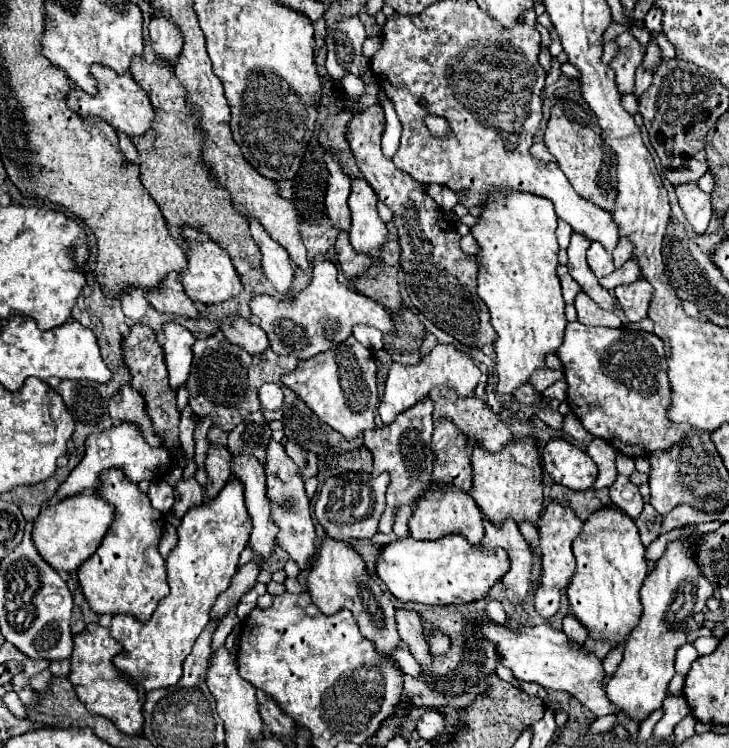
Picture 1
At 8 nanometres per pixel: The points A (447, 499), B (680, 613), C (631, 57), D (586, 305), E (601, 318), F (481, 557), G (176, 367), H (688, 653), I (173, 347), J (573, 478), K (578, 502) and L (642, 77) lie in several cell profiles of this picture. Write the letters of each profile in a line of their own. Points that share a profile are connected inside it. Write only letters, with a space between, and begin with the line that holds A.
A
B
C
D E
F
G I
H
J
K
L

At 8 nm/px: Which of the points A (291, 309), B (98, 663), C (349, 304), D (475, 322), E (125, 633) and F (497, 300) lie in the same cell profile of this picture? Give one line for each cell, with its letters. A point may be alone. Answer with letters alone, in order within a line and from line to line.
A C
B
D
E
F

